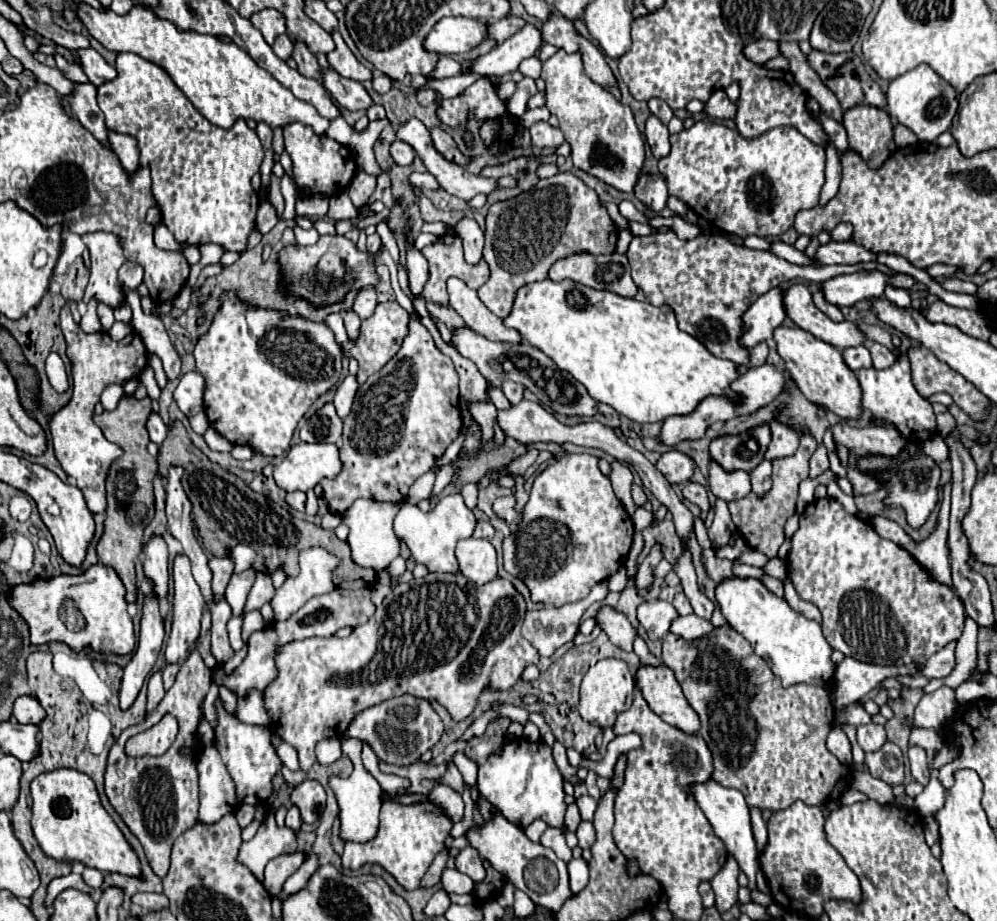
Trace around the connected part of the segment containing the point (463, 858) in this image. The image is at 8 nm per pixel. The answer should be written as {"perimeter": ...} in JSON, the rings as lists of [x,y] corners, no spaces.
{"perimeter":[[[466,846],[464,850],[460,850],[460,854],[456,856],[456,870],[468,874],[474,882],[480,882],[486,876],[482,860],[472,846]]]}

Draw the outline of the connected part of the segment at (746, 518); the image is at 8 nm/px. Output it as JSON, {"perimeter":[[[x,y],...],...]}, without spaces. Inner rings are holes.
{"perimeter":[[[804,430],[800,436],[800,448],[796,450],[796,454],[792,454],[790,458],[776,458],[774,460],[774,474],[772,474],[772,488],[764,494],[758,496],[754,492],[750,492],[746,498],[740,498],[738,502],[728,502],[732,520],[738,528],[738,532],[742,534],[742,538],[754,548],[764,552],[766,556],[774,558],[778,548],[784,542],[784,524],[786,520],[796,512],[796,498],[798,498],[798,484],[808,478],[808,460],[812,456],[812,452],[816,450],[818,442],[814,440],[814,436]]]}

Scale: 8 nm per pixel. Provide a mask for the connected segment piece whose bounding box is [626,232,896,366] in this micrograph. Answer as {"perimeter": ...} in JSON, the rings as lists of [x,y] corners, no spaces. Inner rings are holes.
{"perimeter":[[[674,232],[634,236],[626,256],[630,260],[632,278],[650,304],[670,306],[676,314],[678,328],[698,338],[716,358],[728,358],[746,366],[748,350],[738,342],[742,334],[742,314],[768,290],[796,278],[822,284],[834,276],[854,274],[858,270],[896,274],[892,268],[878,262],[864,262],[862,266],[796,266],[772,252],[736,246],[718,234],[702,234],[694,240],[678,240]]]}

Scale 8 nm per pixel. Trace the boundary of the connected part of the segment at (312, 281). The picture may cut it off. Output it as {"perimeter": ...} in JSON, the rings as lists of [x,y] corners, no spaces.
{"perimeter":[[[320,236],[314,246],[284,248],[278,258],[290,292],[304,296],[318,306],[338,302],[346,292],[360,290],[362,286],[374,286],[378,282],[378,274],[374,270],[376,254],[362,254],[344,236]]]}

